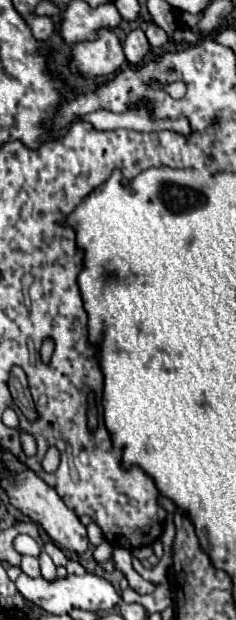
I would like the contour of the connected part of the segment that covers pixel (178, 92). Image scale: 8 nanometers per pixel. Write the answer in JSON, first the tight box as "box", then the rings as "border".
{"box":[151,81,187,99],"border":[[[151,81],[151,85],[157,88],[165,89],[165,91],[167,91],[174,99],[180,99],[183,97],[187,90],[186,85],[181,81],[169,85],[161,85],[161,83],[157,83],[157,81]]]}

